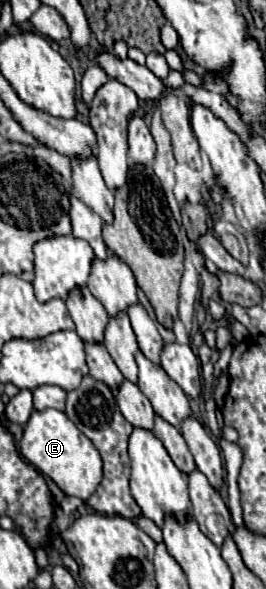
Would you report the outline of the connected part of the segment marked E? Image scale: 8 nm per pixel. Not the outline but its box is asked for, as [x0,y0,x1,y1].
[21,409,103,501]

